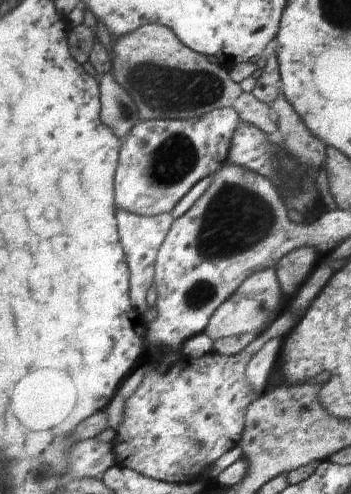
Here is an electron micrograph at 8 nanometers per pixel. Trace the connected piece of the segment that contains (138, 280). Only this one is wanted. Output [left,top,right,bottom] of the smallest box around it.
[115,211,173,314]

